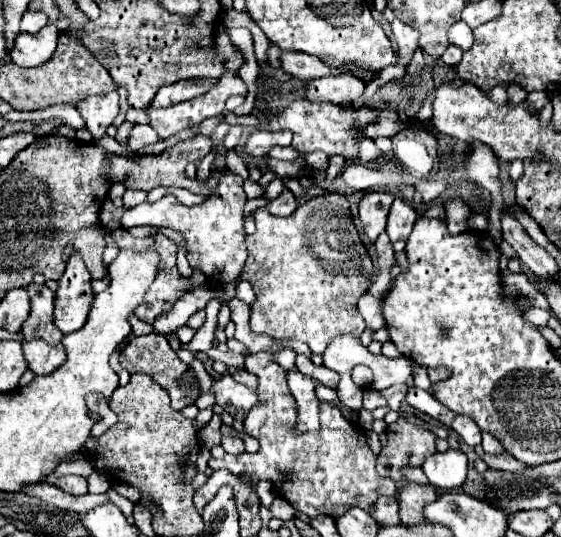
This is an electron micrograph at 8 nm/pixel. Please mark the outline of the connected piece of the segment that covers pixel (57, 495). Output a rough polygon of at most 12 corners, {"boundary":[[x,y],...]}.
{"boundary":[[47,482],[25,484],[21,492],[67,512],[83,514],[107,502],[107,494],[65,494]]}

